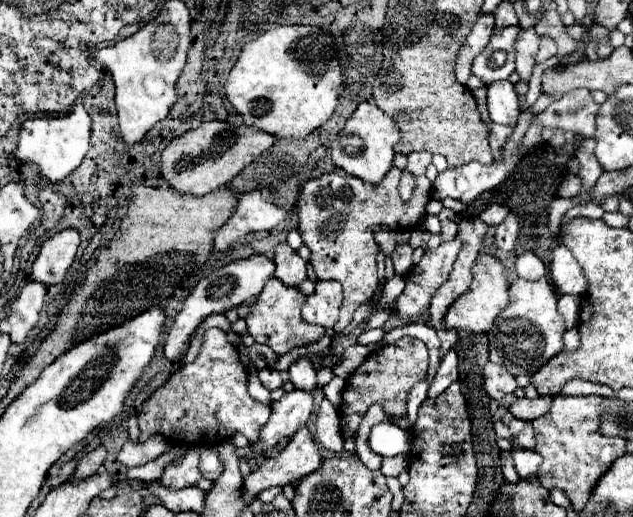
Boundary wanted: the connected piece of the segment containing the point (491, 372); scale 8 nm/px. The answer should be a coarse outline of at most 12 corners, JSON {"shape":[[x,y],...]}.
{"shape":[[494,363],[486,365],[486,393],[504,399],[516,379]]}

